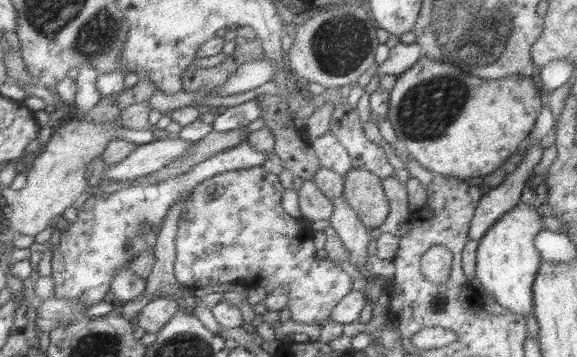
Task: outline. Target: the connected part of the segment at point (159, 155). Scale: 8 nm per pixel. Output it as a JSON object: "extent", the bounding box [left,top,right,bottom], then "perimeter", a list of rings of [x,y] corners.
{"extent":[103,135,197,182],"perimeter":[[[174,135],[166,140],[139,145],[129,158],[109,167],[103,179],[115,182],[143,179],[151,173],[162,171],[171,164],[171,161],[183,157],[193,145],[197,144]]]}

